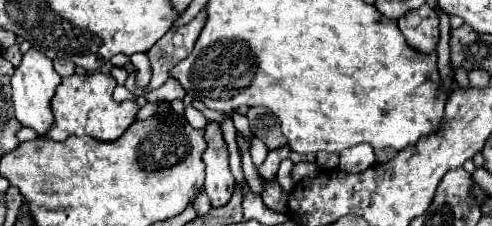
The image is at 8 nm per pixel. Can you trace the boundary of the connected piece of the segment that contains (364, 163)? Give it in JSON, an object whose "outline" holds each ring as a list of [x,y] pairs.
{"outline":[[[365,143],[345,149],[339,155],[339,169],[345,173],[361,173],[361,171],[369,169],[373,163],[375,163],[375,153],[373,153],[371,145],[365,145]]]}

